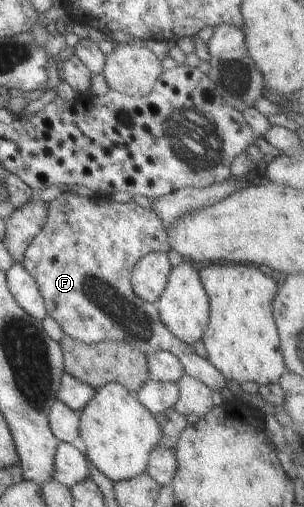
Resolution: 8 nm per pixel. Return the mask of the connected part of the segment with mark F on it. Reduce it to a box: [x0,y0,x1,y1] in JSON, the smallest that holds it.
[20,189,226,393]

